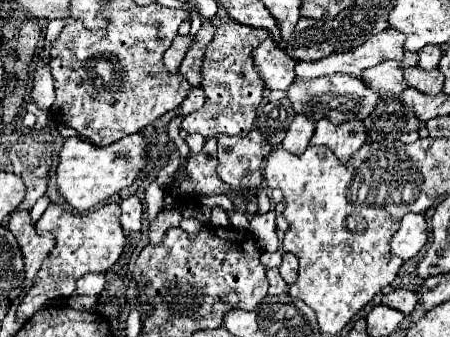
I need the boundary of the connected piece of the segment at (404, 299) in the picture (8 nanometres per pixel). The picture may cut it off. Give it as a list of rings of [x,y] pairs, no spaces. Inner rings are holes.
[[[395,289],[387,295],[383,295],[383,299],[381,299],[383,305],[389,305],[389,307],[393,307],[405,315],[409,315],[415,309],[415,301],[417,301],[415,293],[407,291],[407,289]]]

